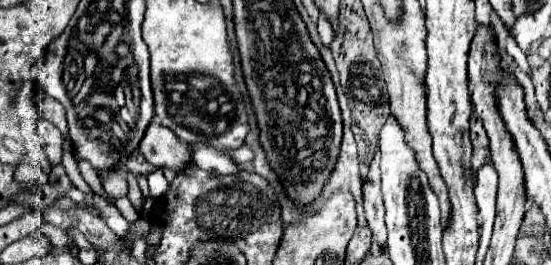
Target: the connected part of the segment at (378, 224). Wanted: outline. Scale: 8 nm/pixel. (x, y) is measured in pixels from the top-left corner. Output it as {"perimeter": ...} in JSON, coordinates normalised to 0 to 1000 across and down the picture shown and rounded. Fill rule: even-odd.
{"perimeter":[[[682,562],[682,585],[672,615],[664,698],[661,698],[661,796],[668,849],[679,887],[679,917],[701,925],[701,849],[697,849],[697,766],[693,766],[693,728],[690,728],[690,570]]]}

